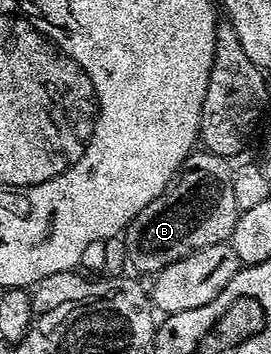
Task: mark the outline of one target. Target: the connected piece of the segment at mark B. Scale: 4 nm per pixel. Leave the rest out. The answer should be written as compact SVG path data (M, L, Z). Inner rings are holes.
M205 151L191 152L168 187L124 230L129 264L142 273L156 275L166 265L186 257L197 249L229 242L238 222L236 194L232 191L231 162Z

